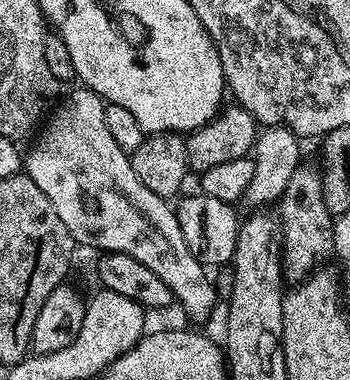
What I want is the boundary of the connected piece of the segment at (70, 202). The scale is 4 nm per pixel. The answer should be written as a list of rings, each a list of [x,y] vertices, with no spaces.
[[[77,87],[66,98],[61,98],[62,106],[45,122],[46,130],[38,137],[31,153],[24,157],[26,176],[48,195],[48,203],[56,207],[64,227],[74,236],[79,246],[91,245],[97,251],[123,253],[132,255],[144,267],[148,267],[172,291],[175,302],[190,317],[202,321],[214,309],[214,285],[206,278],[207,266],[202,265],[195,257],[190,256],[188,243],[184,243],[184,234],[180,232],[178,214],[167,198],[156,195],[136,179],[132,171],[129,156],[120,151],[120,146],[108,132],[108,123],[104,123],[106,105],[97,93],[85,87]]]

